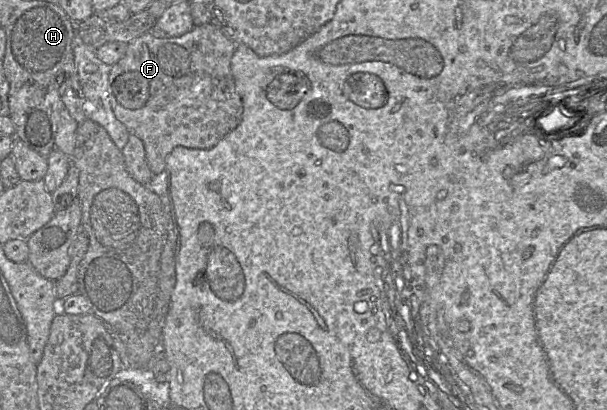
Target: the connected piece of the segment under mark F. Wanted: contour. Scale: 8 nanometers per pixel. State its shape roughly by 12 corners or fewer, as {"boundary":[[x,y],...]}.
{"boundary":[[212,21],[147,32],[112,65],[115,117],[153,174],[241,121]]}

